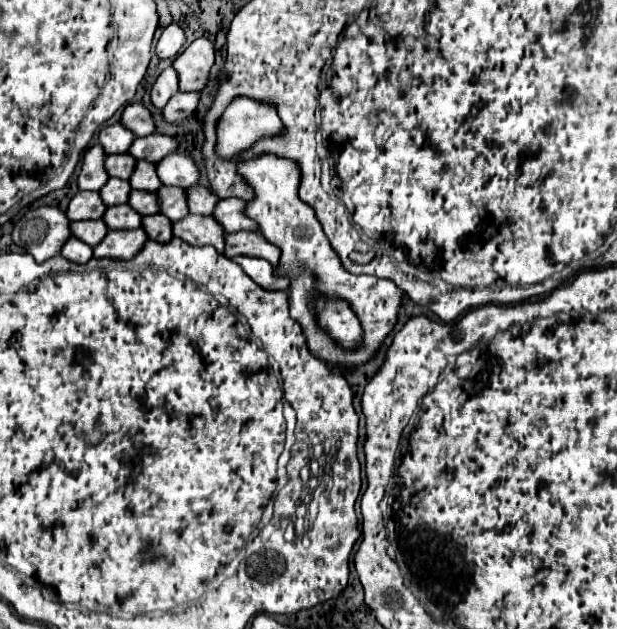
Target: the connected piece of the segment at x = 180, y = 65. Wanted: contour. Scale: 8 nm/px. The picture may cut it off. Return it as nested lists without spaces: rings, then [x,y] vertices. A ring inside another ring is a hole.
[[[195,39],[173,63],[179,73],[181,91],[203,91],[209,81],[209,71],[215,63],[215,47],[209,39]]]

